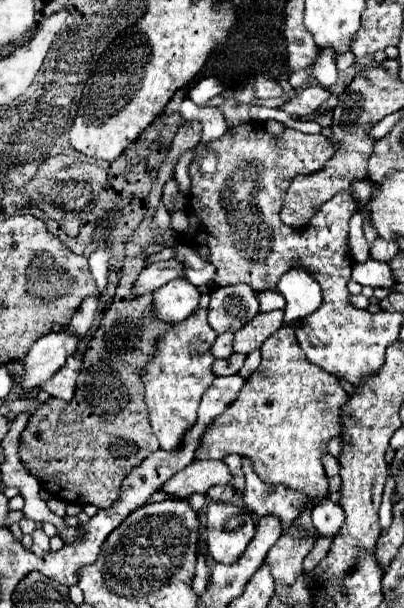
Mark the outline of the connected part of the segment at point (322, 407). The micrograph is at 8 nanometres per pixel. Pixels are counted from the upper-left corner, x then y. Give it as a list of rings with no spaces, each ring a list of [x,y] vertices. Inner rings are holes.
[[[284,326],[276,334],[272,334],[262,350],[262,364],[258,372],[254,372],[244,388],[240,390],[240,396],[232,406],[226,408],[222,416],[214,420],[214,424],[204,434],[196,458],[198,460],[224,460],[228,454],[238,454],[240,458],[250,458],[254,472],[260,476],[260,480],[268,484],[284,484],[294,490],[300,490],[308,494],[310,500],[320,502],[328,496],[328,478],[324,474],[324,468],[320,464],[322,454],[326,454],[328,440],[332,436],[338,436],[342,432],[340,424],[340,406],[348,400],[348,392],[338,384],[336,376],[326,374],[316,364],[308,362],[304,352],[300,350],[294,334],[296,326]]]

